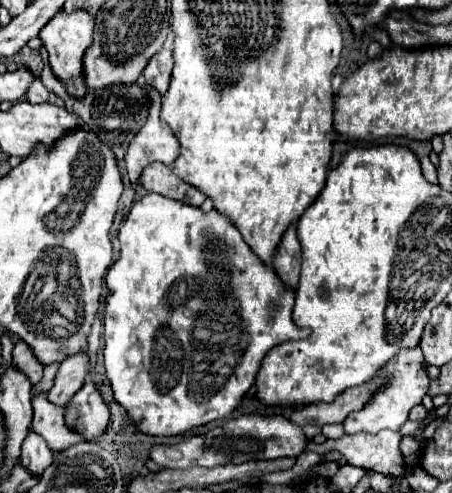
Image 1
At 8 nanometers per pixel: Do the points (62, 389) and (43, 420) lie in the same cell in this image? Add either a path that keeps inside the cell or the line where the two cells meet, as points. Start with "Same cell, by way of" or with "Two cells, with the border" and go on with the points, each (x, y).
Two cells, with the border (46, 393), (48, 401), (51, 401), (52, 403), (54, 403), (54, 405), (58, 405), (58, 407), (64, 408)

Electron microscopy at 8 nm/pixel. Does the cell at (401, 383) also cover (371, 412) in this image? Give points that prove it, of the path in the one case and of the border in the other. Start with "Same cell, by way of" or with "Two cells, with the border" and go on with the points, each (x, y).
Same cell, by way of (390, 412)

